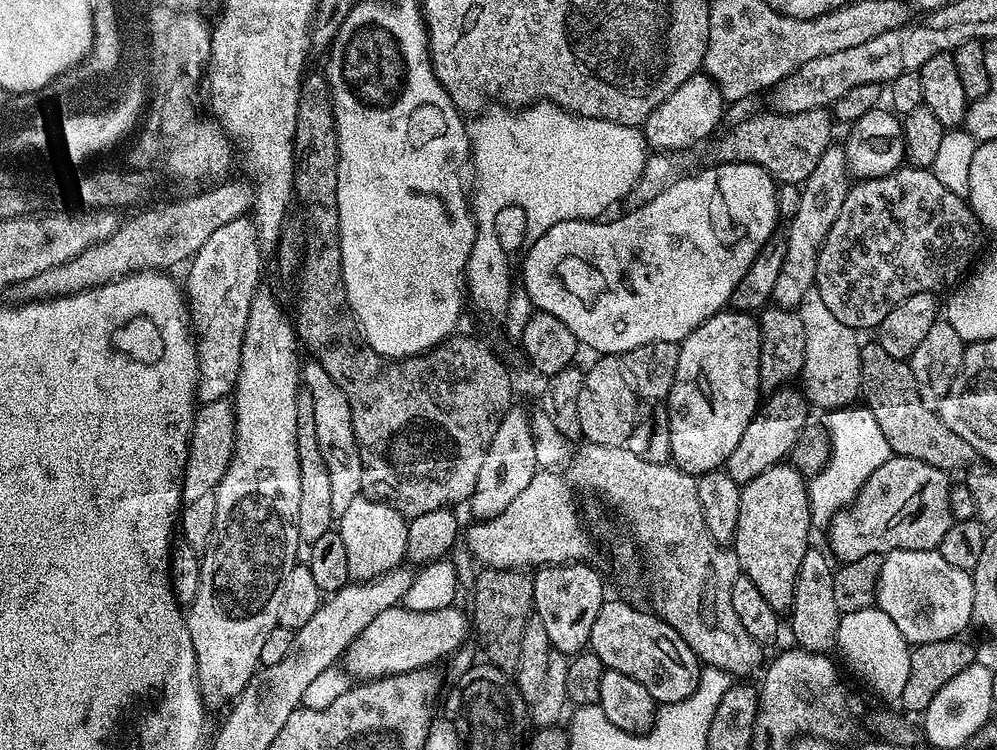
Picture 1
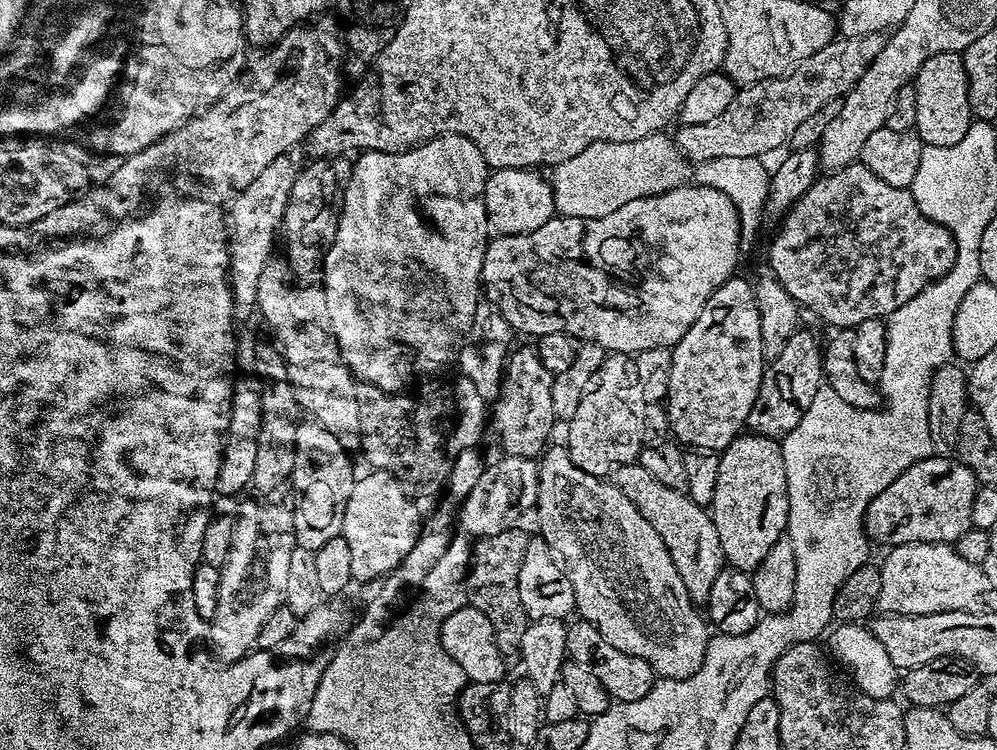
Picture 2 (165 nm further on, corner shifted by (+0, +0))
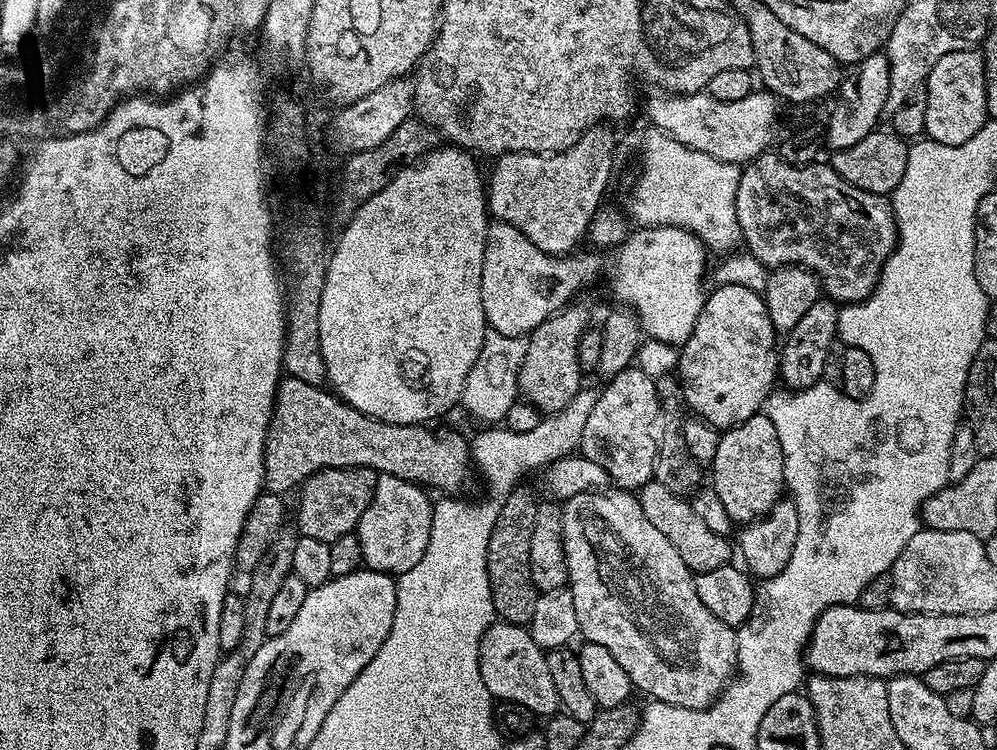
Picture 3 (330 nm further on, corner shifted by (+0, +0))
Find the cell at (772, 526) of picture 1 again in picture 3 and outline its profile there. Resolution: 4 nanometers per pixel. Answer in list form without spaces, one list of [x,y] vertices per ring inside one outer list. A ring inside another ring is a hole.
[[[757,414],[738,426],[723,429],[710,471],[710,487],[718,494],[722,506],[726,506],[733,525],[750,524],[768,513],[786,488],[782,442],[778,442],[778,430],[774,430],[774,422],[770,422],[768,415]]]

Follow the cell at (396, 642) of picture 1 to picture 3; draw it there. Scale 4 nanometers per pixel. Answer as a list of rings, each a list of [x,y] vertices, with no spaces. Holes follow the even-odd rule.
[[[493,622],[486,634],[480,639],[478,650],[478,666],[482,674],[482,682],[486,682],[486,690],[497,701],[509,700],[518,706],[526,706],[537,717],[555,716],[561,711],[558,690],[554,690],[554,682],[550,679],[550,670],[546,667],[545,649],[534,642],[527,627],[518,624]]]

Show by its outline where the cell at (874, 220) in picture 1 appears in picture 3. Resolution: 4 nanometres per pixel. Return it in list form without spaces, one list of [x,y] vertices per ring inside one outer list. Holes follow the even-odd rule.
[[[769,150],[755,160],[748,161],[743,165],[740,181],[738,182],[738,194],[736,195],[736,213],[738,214],[738,226],[742,237],[742,244],[745,249],[765,268],[782,268],[785,266],[795,266],[805,268],[808,272],[814,273],[820,282],[823,295],[827,299],[835,300],[837,305],[859,304],[860,301],[868,299],[870,293],[876,289],[880,282],[880,271],[884,268],[884,263],[890,258],[890,254],[896,249],[896,219],[892,213],[892,206],[887,195],[878,193],[868,193],[858,186],[851,185],[844,181],[832,168],[831,163],[817,162],[814,164],[787,164],[775,151]]]

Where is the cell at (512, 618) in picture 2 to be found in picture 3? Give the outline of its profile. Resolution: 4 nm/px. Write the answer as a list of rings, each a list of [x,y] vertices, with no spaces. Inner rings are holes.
[[[524,486],[513,488],[500,507],[494,530],[488,539],[486,570],[490,594],[497,617],[505,624],[527,626],[530,618],[534,618],[534,602],[538,593],[530,578],[530,538],[534,535],[534,510],[537,503],[537,497],[532,497]]]

